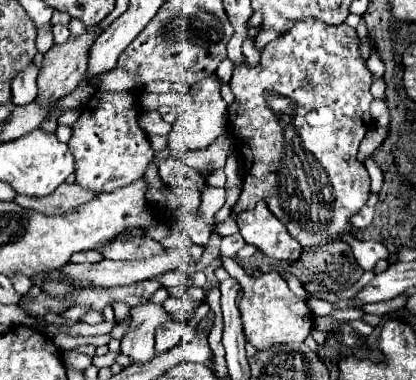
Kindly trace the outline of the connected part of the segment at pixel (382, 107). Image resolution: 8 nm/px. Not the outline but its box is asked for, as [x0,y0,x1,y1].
[370,99,390,127]

